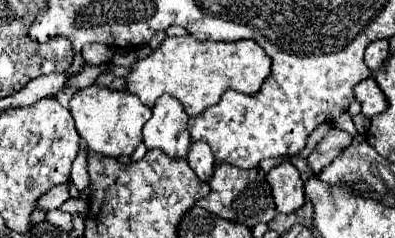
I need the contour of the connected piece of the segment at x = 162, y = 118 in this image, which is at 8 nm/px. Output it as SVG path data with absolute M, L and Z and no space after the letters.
M162 95L152 107L152 117L144 125L144 145L148 149L162 149L172 159L186 157L190 147L186 123L188 117L180 107L180 101Z

